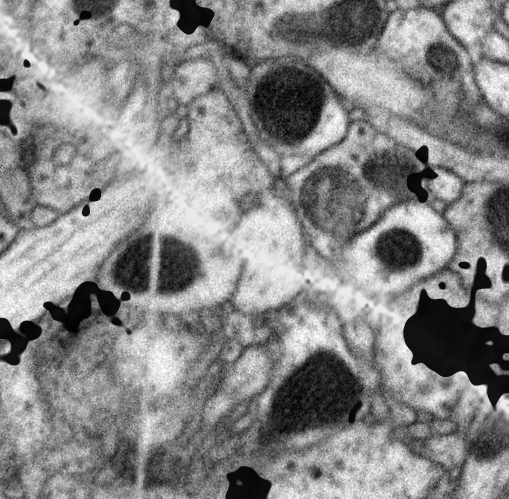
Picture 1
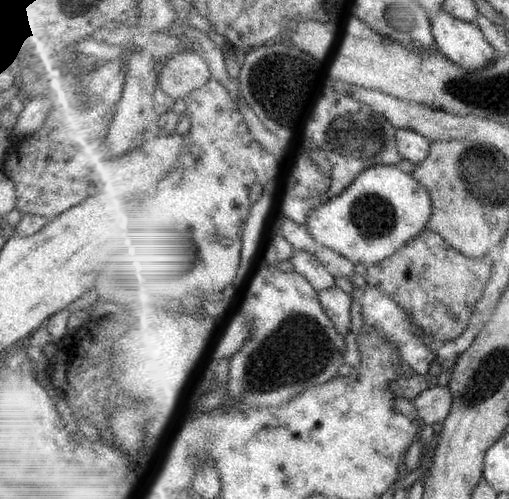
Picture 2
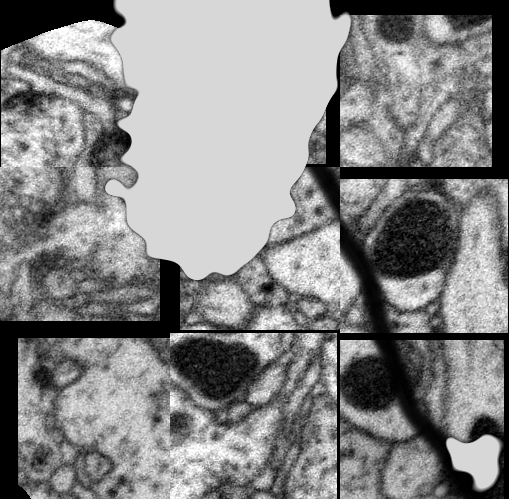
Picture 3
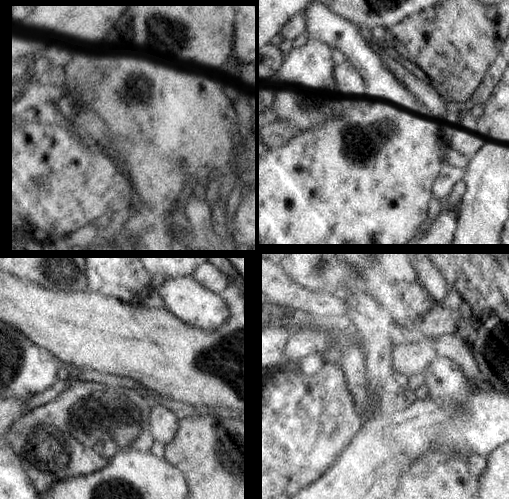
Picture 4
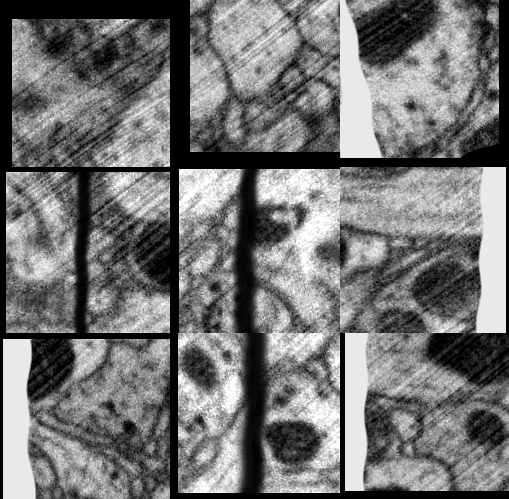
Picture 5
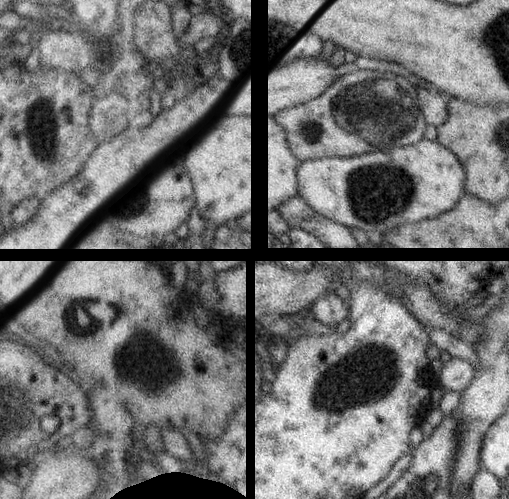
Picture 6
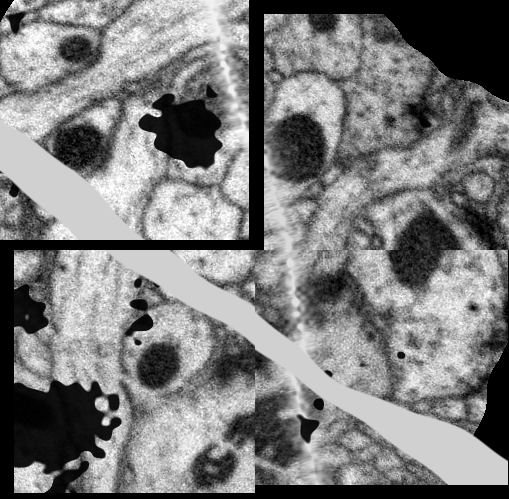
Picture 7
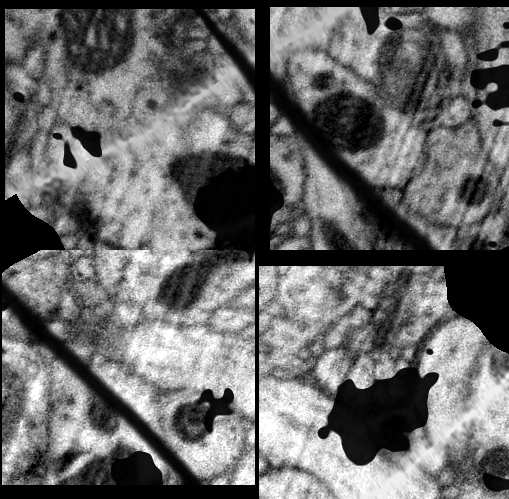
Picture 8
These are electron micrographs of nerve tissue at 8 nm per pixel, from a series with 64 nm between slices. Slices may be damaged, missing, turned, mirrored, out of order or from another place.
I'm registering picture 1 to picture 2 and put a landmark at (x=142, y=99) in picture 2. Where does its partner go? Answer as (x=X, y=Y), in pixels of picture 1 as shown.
(x=146, y=103)

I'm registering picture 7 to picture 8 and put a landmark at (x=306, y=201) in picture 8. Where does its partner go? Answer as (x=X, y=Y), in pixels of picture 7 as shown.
(x=426, y=184)

